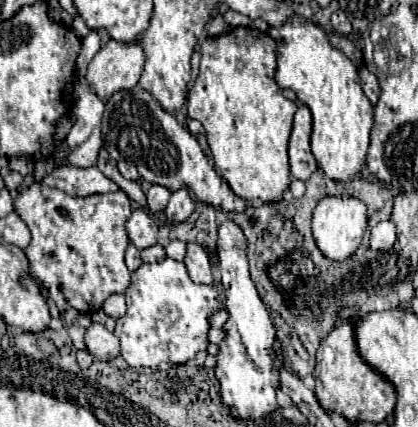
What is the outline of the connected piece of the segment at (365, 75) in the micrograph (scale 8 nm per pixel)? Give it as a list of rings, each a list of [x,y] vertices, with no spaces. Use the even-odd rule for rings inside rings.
[[[361,67],[361,69],[359,69],[359,79],[361,79],[361,87],[363,87],[367,99],[375,105],[377,99],[379,99],[379,93],[381,93],[381,91],[379,91],[377,77],[375,77],[367,67]]]

